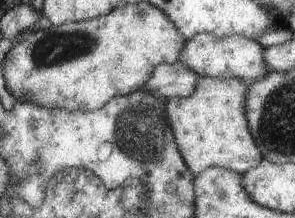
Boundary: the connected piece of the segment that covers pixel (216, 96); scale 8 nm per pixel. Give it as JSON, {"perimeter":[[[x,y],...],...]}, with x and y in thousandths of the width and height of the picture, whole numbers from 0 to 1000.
{"perimeter":[[[678,349],[675,385],[644,445],[583,445],[563,459],[569,564],[651,798],[678,803],[698,775],[725,766],[820,798],[892,739],[827,518],[827,463],[847,381],[844,367],[810,358]]]}

